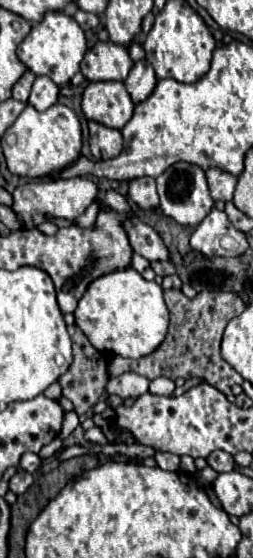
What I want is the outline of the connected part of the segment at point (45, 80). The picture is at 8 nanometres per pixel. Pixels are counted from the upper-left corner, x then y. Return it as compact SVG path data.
M38 76L34 80L28 104L34 106L36 110L46 110L56 102L58 102L58 86L48 76Z

